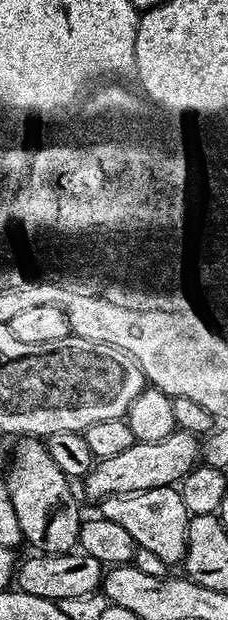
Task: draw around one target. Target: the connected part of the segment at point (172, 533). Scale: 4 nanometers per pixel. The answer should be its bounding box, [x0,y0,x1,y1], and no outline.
[101,487,189,566]

